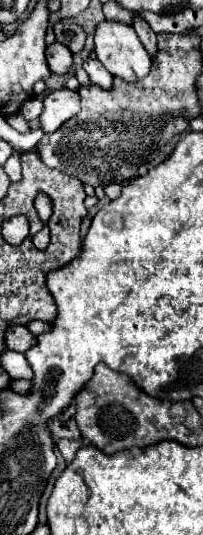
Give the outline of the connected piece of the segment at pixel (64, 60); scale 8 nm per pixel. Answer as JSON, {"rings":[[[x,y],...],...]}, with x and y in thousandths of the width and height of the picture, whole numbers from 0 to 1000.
{"rings":[[[286,77],[227,88],[227,114],[256,136],[325,136],[355,121],[355,99]]]}

